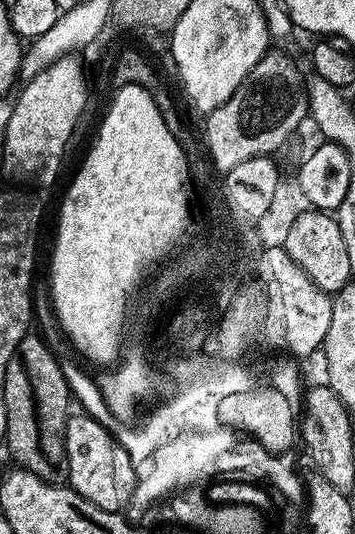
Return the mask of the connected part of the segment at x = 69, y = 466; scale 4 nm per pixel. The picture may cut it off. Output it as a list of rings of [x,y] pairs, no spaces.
[[[85,412],[71,413],[66,420],[66,461],[64,463],[64,474],[67,474],[68,485],[72,487],[84,500],[96,504],[96,508],[105,510],[121,511],[130,502],[133,490],[137,486],[137,476],[134,475],[132,461],[128,453],[120,443],[115,440],[109,430],[92,416]]]

